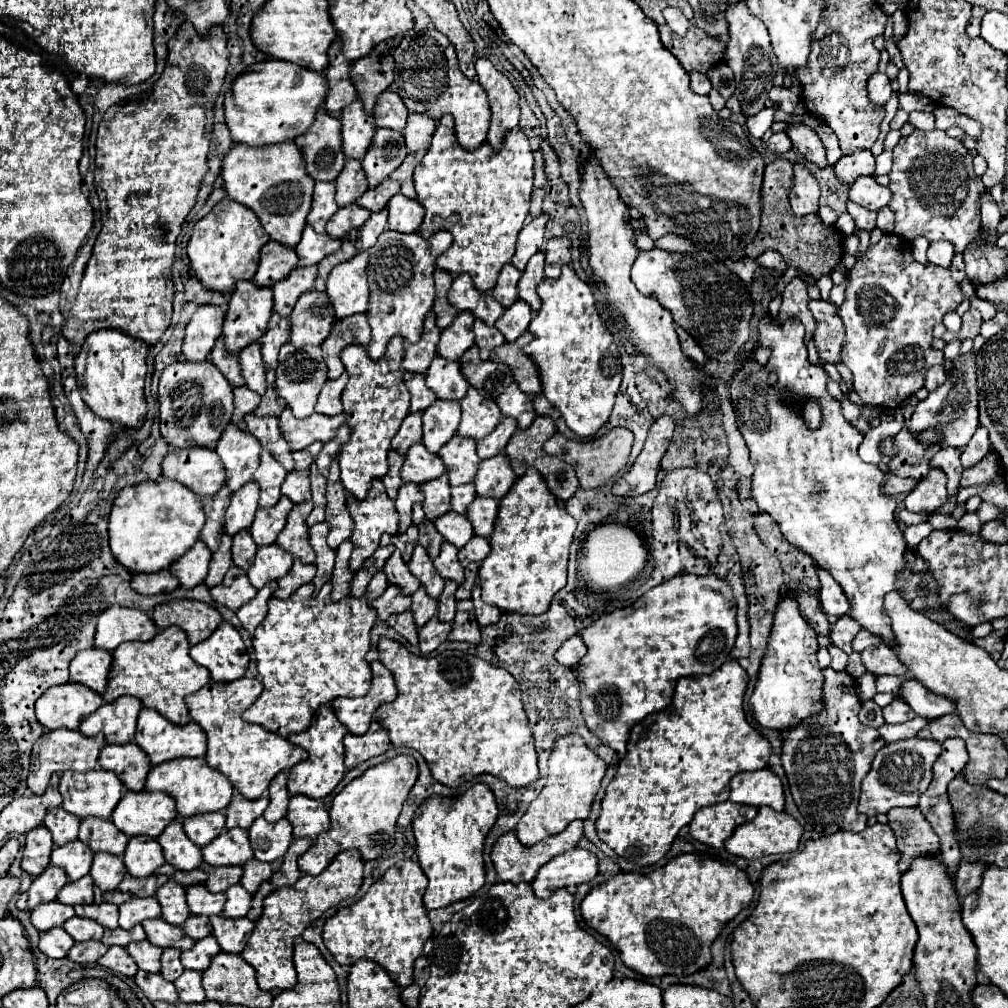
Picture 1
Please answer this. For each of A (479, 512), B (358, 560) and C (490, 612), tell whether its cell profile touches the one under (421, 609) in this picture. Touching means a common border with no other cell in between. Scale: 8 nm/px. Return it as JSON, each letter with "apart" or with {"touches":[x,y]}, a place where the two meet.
{"A":"apart","B":"apart","C":"apart"}

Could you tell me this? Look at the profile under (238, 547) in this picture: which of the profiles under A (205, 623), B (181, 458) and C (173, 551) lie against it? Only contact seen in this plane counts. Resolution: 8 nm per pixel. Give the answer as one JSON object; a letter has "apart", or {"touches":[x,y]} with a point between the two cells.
{"A":"apart","B":"apart","C":"apart"}

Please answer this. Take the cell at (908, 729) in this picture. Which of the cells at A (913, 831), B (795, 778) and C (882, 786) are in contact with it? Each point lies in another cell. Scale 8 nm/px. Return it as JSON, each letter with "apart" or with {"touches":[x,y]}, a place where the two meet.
{"A":"apart","B":{"touches":[881,735]},"C":{"touches":[901,740]}}

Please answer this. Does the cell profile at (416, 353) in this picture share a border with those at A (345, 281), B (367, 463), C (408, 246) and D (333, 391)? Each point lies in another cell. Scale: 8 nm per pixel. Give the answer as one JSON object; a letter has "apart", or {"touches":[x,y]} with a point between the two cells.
{"A":"apart","B":{"touches":[402,358]},"C":{"touches":[422,329]},"D":"apart"}

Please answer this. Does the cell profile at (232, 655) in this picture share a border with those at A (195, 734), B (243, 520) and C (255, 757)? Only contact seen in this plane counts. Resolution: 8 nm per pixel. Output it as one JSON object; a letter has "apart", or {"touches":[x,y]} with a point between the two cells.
{"A":"apart","B":"apart","C":{"touches":[227,682]}}

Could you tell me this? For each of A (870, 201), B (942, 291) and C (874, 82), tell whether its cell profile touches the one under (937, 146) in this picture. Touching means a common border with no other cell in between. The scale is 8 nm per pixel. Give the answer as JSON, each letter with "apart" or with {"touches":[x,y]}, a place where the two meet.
{"A":{"touches":[891,195]},"B":{"touches":[901,237]},"C":"apart"}

